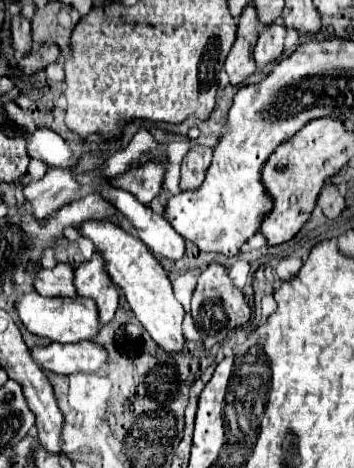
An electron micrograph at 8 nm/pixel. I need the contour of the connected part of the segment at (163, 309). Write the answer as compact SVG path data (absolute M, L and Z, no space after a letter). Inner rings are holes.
M86 220L78 228L80 236L90 238L104 260L104 270L112 278L112 282L124 292L126 302L140 324L150 332L156 344L168 352L184 348L184 334L182 334L182 318L184 308L174 298L172 284L168 280L166 270L154 258L154 254L140 242L140 238L126 232L120 224L112 220Z

